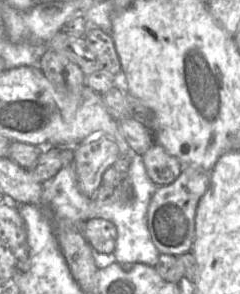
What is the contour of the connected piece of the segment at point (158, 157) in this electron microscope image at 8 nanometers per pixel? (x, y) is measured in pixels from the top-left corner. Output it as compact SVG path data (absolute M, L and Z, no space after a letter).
M153 144L142 156L150 179L157 186L173 183L182 173L184 165L161 145Z

